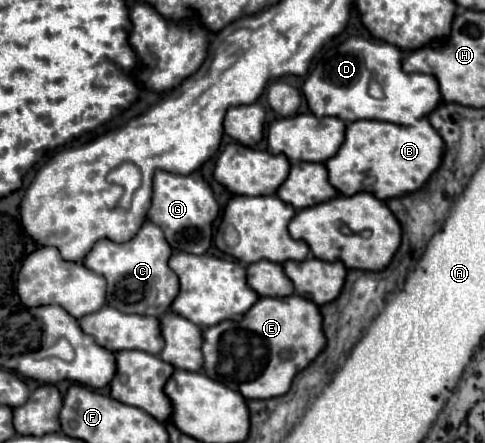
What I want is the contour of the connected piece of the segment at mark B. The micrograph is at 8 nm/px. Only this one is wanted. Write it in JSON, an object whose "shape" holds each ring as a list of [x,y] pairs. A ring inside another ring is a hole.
{"shape":[[[420,118],[414,124],[402,126],[380,120],[356,120],[346,128],[346,140],[326,162],[330,184],[344,196],[354,196],[360,190],[372,192],[378,200],[396,198],[414,192],[424,186],[428,176],[440,166],[444,154],[444,140],[430,126],[428,118]],[[366,176],[374,178],[370,188],[362,186]]]}

